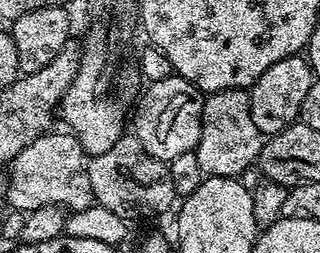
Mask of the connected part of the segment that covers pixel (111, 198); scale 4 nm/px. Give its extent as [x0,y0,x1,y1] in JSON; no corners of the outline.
[88,134,176,220]

